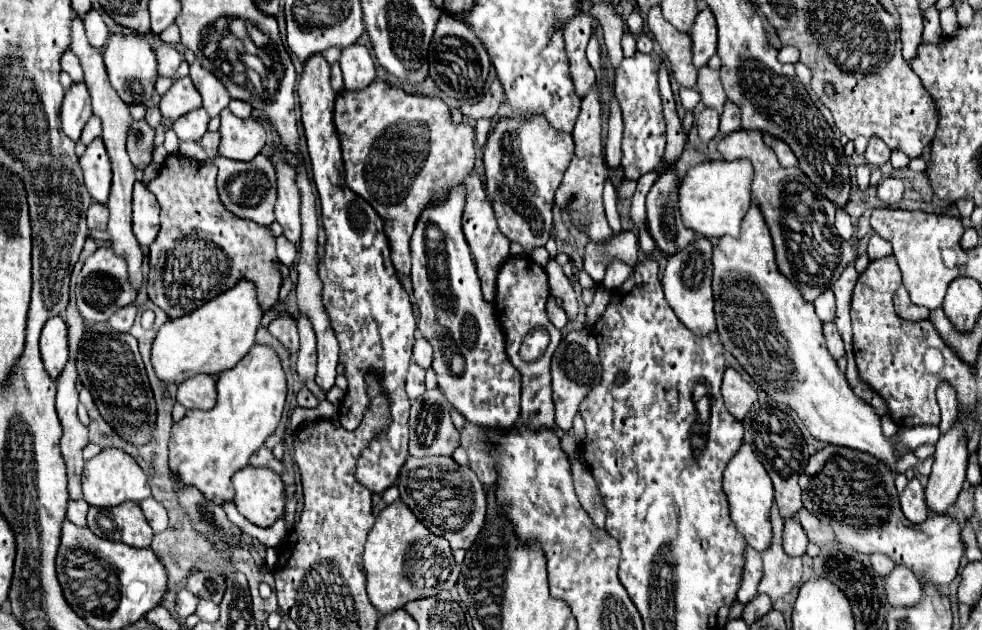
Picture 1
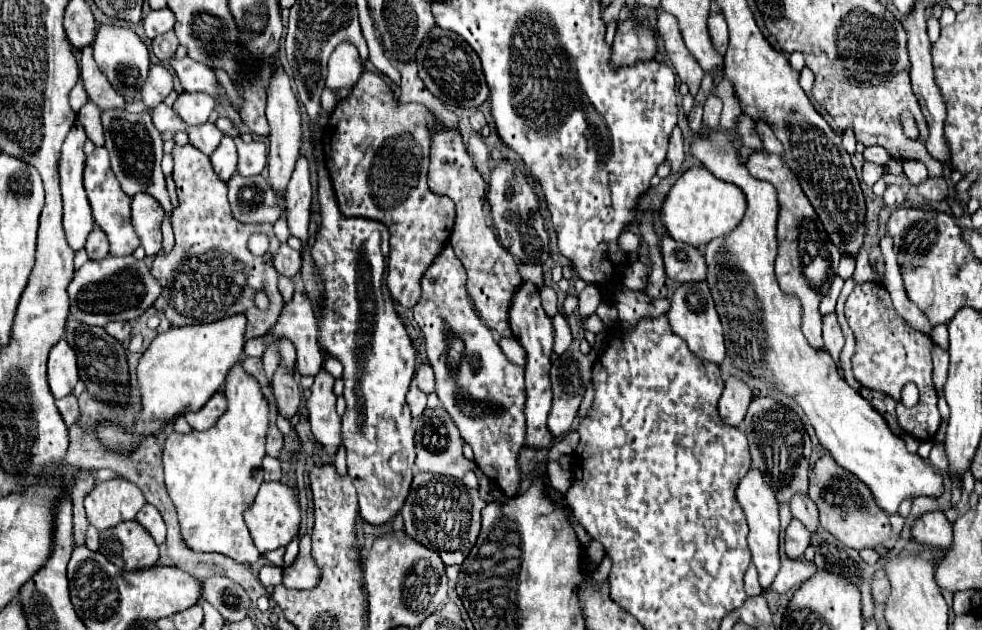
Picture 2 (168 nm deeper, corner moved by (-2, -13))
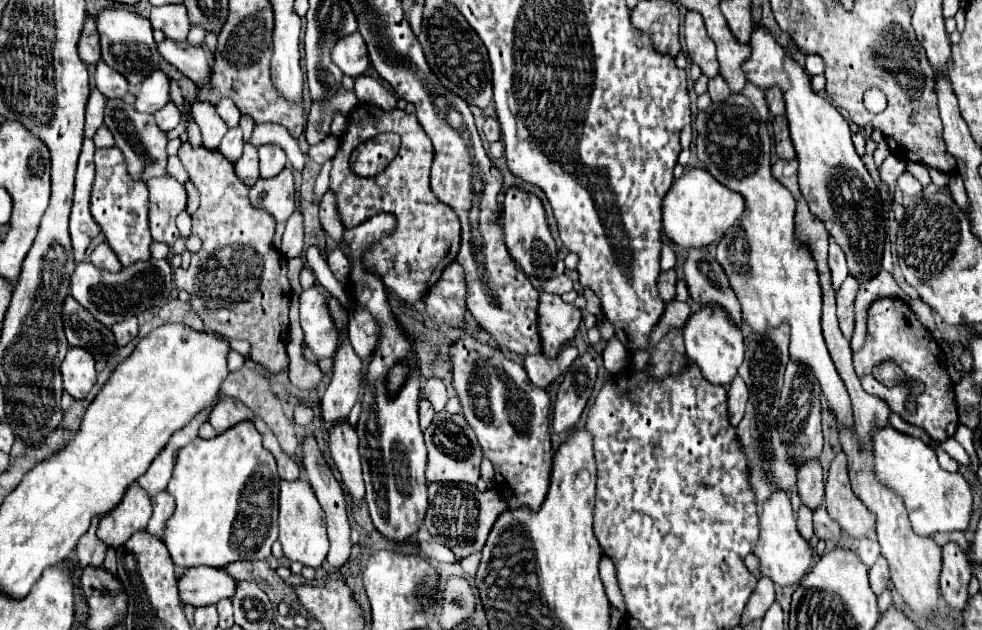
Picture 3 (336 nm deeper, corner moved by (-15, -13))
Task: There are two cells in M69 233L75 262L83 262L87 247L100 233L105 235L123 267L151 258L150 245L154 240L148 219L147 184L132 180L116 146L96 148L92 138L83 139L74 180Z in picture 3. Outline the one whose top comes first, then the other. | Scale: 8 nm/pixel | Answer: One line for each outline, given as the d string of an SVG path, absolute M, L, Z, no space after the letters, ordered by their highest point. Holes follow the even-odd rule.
M84 138L76 167L74 196L69 221L69 233L75 262L83 262L90 243L102 233L99 223L91 214L91 191L96 175L94 154L96 145L92 138Z
M116 146L96 148L94 154L96 175L91 191L91 214L105 235L108 246L127 267L136 261L151 258L150 245L153 238L148 219L148 188L142 181L134 181Z

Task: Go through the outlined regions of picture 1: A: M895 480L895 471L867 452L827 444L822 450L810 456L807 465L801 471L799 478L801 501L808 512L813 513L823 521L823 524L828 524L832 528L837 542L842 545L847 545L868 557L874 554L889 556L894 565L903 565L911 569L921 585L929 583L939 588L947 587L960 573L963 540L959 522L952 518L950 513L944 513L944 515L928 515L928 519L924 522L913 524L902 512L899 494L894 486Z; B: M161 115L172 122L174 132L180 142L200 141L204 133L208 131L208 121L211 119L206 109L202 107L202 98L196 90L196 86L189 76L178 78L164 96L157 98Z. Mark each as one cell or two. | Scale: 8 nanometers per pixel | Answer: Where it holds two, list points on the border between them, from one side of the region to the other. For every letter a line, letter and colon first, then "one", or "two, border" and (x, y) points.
A: one
B: two, border (201, 107), (187, 111), (174, 125)

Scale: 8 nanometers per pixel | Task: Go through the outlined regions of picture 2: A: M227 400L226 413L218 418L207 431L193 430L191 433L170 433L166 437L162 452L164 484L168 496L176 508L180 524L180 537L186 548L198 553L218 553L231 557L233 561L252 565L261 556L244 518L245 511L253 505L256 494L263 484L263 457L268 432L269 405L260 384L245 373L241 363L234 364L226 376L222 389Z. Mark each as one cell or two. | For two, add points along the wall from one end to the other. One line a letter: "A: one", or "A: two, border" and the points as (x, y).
A: one

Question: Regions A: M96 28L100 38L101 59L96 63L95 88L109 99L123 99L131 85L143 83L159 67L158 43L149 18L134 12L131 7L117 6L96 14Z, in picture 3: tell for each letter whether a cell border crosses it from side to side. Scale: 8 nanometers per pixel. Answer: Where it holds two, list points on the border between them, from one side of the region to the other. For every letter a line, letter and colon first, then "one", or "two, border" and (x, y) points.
A: two, border (101, 58), (114, 68), (128, 84)

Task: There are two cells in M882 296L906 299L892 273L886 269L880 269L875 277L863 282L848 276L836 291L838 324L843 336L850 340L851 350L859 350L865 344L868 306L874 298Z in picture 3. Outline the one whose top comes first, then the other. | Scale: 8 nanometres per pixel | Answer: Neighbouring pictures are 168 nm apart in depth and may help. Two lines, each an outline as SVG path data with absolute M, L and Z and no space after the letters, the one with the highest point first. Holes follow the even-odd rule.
M880 269L875 277L860 282L858 293L854 299L854 332L850 339L851 350L859 350L865 344L868 306L874 298L882 296L897 296L898 299L906 299L905 294L895 283L892 273L886 269Z
M848 276L836 291L836 314L843 336L852 339L854 332L854 299L859 290L860 282Z

